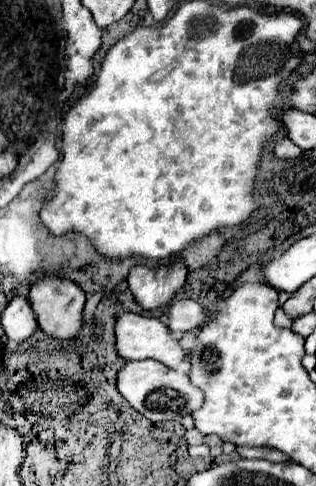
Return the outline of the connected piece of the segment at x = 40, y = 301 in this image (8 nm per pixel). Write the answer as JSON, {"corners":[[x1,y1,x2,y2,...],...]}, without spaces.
{"corners":[[46,274,42,278,38,278,32,286,30,286,30,294,28,300,32,304,32,312,38,320,38,326,60,340,68,340,74,338,82,326,82,308,84,308,84,292,78,284,74,284,68,278,58,278,52,274]]}

